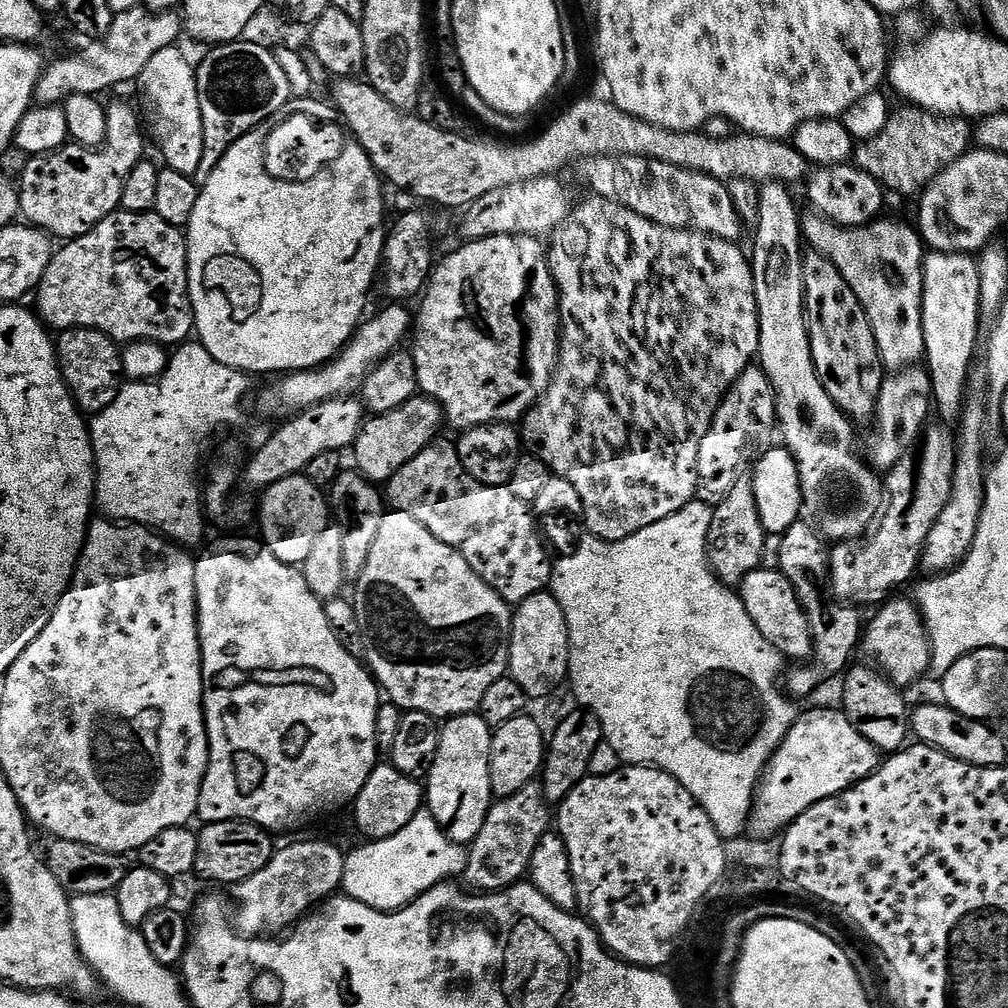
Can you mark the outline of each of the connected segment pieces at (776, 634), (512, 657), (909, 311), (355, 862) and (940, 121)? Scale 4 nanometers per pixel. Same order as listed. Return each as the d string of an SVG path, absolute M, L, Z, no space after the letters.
M761 566L746 574L746 578L738 586L739 598L746 606L746 614L754 618L754 626L762 630L762 638L766 638L766 642L775 646L781 656L789 661L796 660L792 662L807 661L814 652L808 614L800 605L798 594L789 580L775 567L768 567Z
M545 590L526 598L515 605L512 614L512 633L510 634L510 650L508 651L508 672L511 679L522 686L525 697L548 696L560 683L565 683L568 675L568 627L562 614L562 606L553 598L551 591Z
M811 215L803 217L803 239L811 251L821 252L827 260L834 262L850 290L854 290L874 330L885 369L899 370L919 365L925 359L922 302L926 255L926 245L919 231L913 225L911 228L908 224L895 224L885 218L861 228L843 228L825 216Z
M427 810L414 814L414 818L410 818L410 822L402 826L402 830L398 830L398 834L361 845L361 848L354 849L352 853L349 851L344 857L342 892L350 899L362 902L379 912L397 912L415 902L423 892L430 891L434 885L445 883L449 878L456 878L456 875L459 877L465 871L469 854L465 845L455 844L440 829L438 822Z
M900 106L874 138L859 141L854 148L854 164L874 177L889 193L901 192L915 197L931 184L932 179L969 151L974 128L967 119L937 116L915 106Z

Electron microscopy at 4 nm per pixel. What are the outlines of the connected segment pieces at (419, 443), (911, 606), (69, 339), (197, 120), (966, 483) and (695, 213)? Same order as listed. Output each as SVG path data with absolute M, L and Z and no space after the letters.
M417 394L402 407L381 416L372 416L356 436L354 453L360 475L373 482L387 482L406 462L410 462L427 444L437 439L442 413L440 405L423 394Z
M911 599L908 600L890 601L869 624L867 621L862 632L862 652L870 659L876 660L877 666L880 667L877 669L882 670L883 675L887 676L897 689L908 688L911 684L918 683L924 675L929 675L932 666L932 644L928 641L928 629L924 626L924 618L919 607Z
M66 328L59 333L59 336L55 341L56 363L60 365L64 384L71 392L76 407L84 414L95 414L106 410L106 406L110 406L110 402L114 402L116 393L122 387L122 369L120 367L122 352L117 341L111 340L106 334L102 334L93 328Z
M173 46L171 48L167 48L166 50L158 50L156 54L154 54L154 58L150 58L150 62L146 62L146 66L142 70L140 74L140 78L138 81L138 87L140 87L140 96L144 99L144 112L143 115L146 117L146 124L152 127L152 136L156 139L156 148L160 151L160 156L165 161L163 162L167 167L172 168L178 174L182 174L183 176L191 176L195 177L197 173L200 171L200 162L202 160L202 150L204 149L204 127L202 126L202 112L200 107L198 106L198 86L196 85L196 69L194 67L193 61L188 61L186 57L183 56L182 53L179 52L179 47Z
M969 403L963 409L964 425L958 431L958 447L956 465L952 475L950 499L938 516L934 530L926 538L924 547L920 549L920 568L928 574L943 574L952 571L961 564L972 548L974 534L978 530L978 522L984 505L984 482L986 479L986 460L984 464L984 412L978 405Z
M590 156L581 159L578 164L580 176L588 183L593 197L621 204L623 208L642 214L642 218L653 220L667 228L685 228L688 232L707 232L717 236L719 240L739 241L741 238L741 220L735 212L728 197L728 186L725 181L715 180L701 172L691 172L678 166L670 166L662 162L654 162L650 158L634 158L633 156Z

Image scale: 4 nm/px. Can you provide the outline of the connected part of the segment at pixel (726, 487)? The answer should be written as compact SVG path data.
M749 366L720 401L720 409L714 414L710 430L698 448L698 482L696 499L713 506L720 504L738 486L740 467L744 464L744 455L752 444L752 436L760 432L763 420L772 420L776 414L776 393L771 382L758 366Z

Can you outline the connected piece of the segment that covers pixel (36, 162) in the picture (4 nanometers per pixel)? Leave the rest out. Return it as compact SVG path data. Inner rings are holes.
M120 100L114 101L112 105L109 103L106 111L110 131L101 147L83 148L78 143L68 142L54 152L33 155L33 160L25 166L24 173L18 179L19 215L31 227L42 229L57 241L67 242L85 236L94 225L117 211L121 207L120 199L124 196L128 175L139 166L144 156L144 136L140 133L142 120L138 112L136 117L135 110Z

